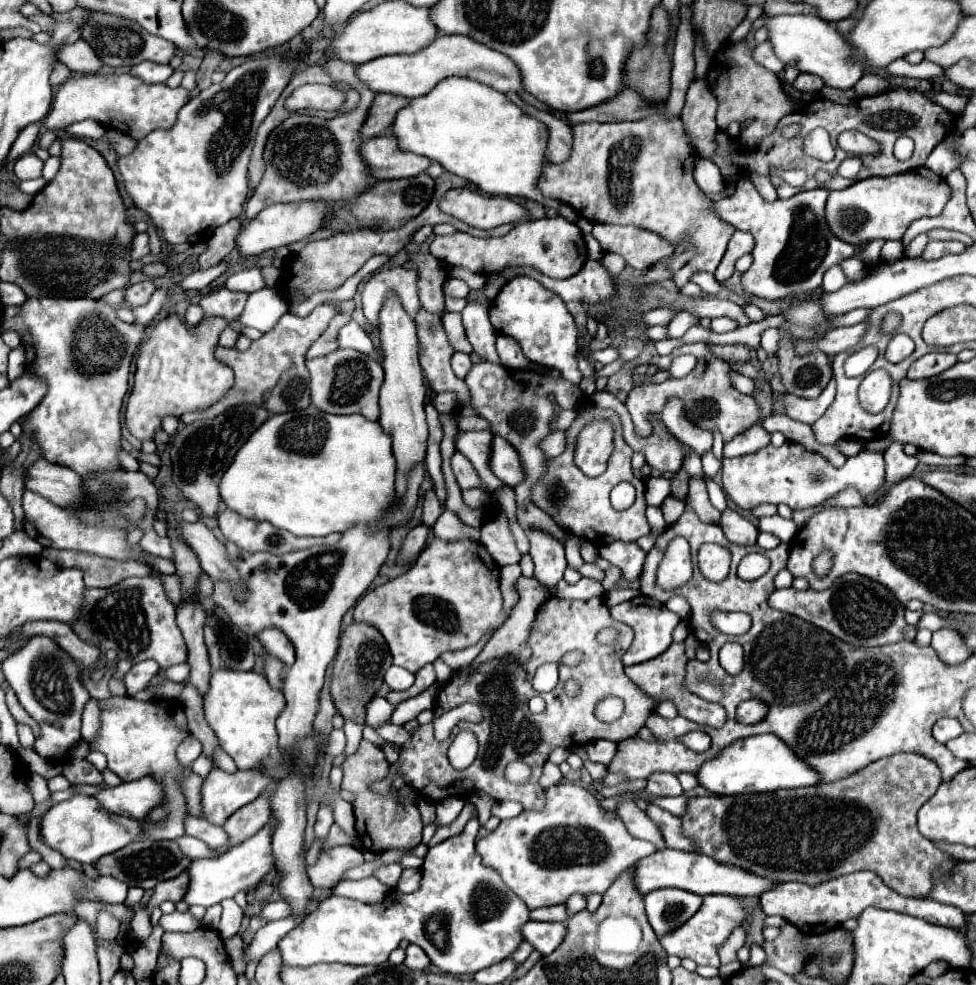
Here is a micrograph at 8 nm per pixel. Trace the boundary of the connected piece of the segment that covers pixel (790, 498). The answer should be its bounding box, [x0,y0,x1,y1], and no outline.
[722,441,886,511]

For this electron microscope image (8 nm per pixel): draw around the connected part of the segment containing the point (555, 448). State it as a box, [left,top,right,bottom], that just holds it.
[542,431,566,457]

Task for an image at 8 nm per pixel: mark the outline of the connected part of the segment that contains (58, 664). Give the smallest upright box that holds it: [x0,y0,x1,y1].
[2,635,90,761]

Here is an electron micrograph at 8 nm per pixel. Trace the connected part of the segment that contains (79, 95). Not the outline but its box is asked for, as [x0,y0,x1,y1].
[44,73,190,141]

